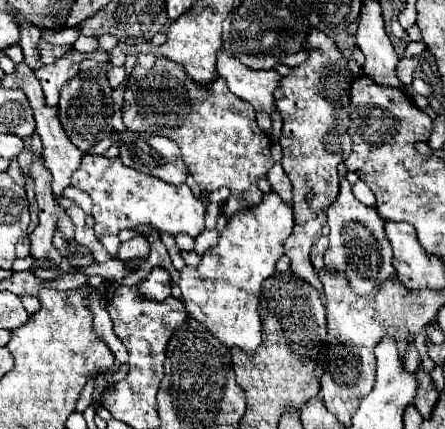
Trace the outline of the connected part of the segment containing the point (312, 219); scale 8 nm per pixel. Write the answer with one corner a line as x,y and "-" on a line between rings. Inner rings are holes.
311,27
303,49
307,51
307,59
293,67
287,77
281,77
273,95
283,117
283,133
279,137
279,145
283,149
281,165
293,183
295,227
285,241
285,255
291,259
291,273
307,279
323,295
323,285
317,279
317,271
311,267
309,251
311,245
321,237
321,229
325,225
323,211
337,199
337,163
343,161
353,147
347,129
351,103
349,91
355,75
347,67
347,57
323,31
-
307,191
313,193
311,201
305,201

